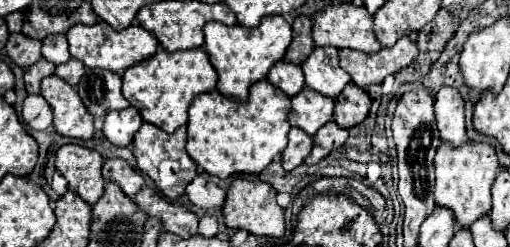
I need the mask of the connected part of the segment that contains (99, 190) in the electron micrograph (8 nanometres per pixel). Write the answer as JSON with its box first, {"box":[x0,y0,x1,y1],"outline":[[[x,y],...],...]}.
{"box":[55,144,103,204],"outline":[[[65,144],[57,150],[55,166],[67,178],[69,188],[79,194],[85,202],[95,204],[97,198],[103,194],[103,158],[97,150],[79,144]]]}

